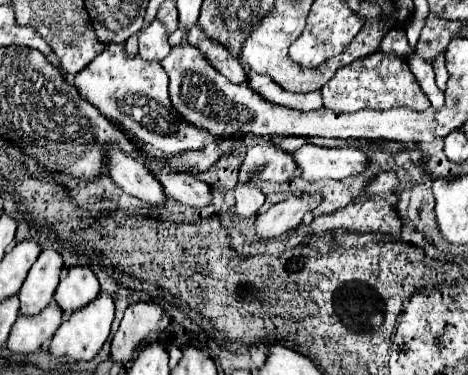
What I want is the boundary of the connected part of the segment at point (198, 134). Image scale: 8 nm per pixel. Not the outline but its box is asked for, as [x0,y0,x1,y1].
[75,44,241,158]

